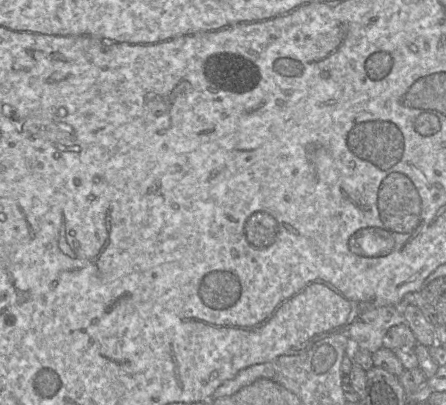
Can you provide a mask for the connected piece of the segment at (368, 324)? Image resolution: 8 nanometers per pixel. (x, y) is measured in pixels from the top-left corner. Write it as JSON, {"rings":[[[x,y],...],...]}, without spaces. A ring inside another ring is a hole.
{"rings":[[[380,307],[368,311],[361,315],[347,330],[347,336],[356,342],[359,350],[366,350],[369,353],[383,348],[383,338],[388,330],[404,322],[402,308],[400,307]]]}

